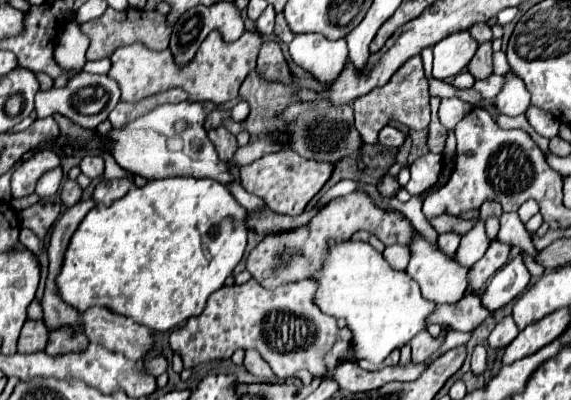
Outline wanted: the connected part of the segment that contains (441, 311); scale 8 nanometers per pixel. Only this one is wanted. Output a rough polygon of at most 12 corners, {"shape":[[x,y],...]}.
{"shape":[[482,293],[436,305],[428,323],[456,331],[478,329],[494,311]]}

